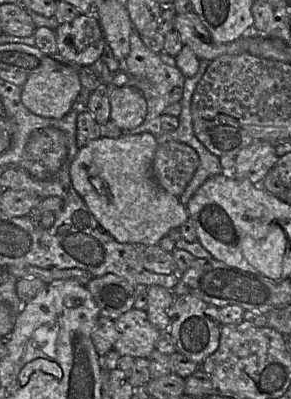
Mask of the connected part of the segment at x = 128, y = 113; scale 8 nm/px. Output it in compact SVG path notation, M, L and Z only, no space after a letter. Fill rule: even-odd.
M113 87L110 90L110 121L122 130L139 126L147 114L147 101L134 87Z

